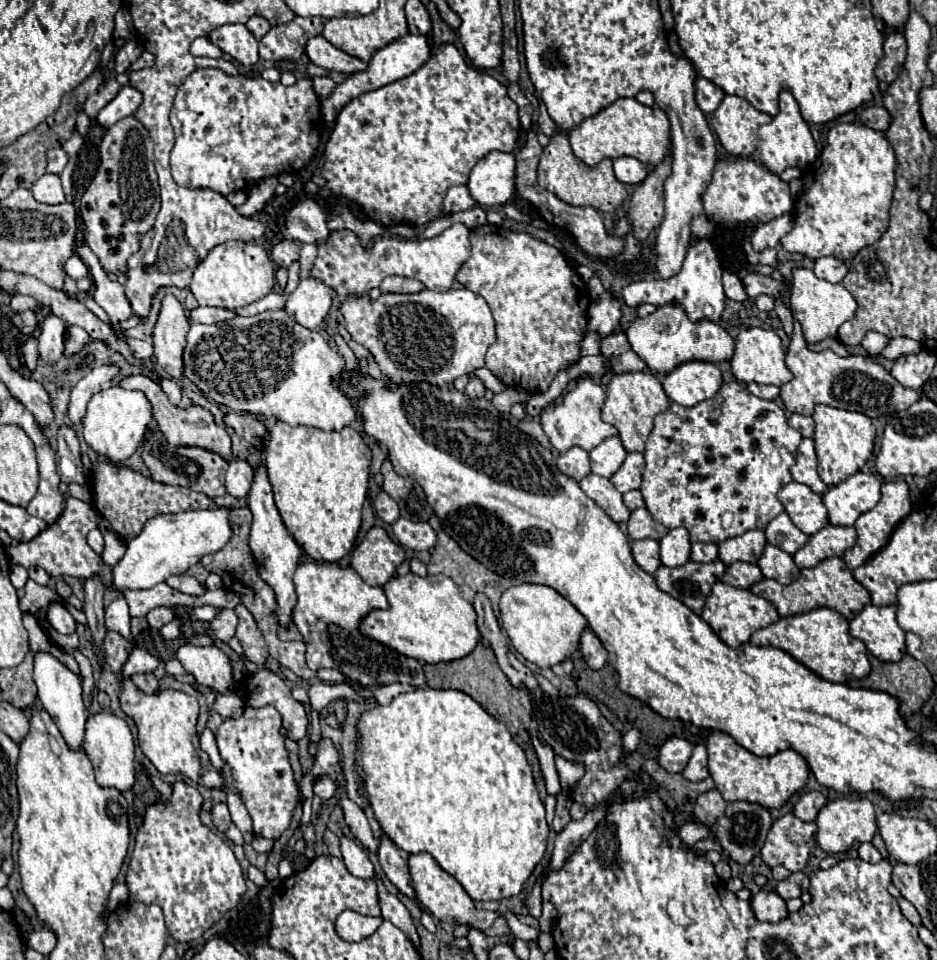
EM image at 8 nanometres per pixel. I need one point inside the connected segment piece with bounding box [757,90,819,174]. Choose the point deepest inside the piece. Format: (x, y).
(786, 141)

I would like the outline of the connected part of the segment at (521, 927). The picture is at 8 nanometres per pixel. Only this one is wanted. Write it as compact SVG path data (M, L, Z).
M507 912L507 914L505 914L505 918L507 918L507 922L509 922L509 926L511 926L511 930L513 930L513 934L515 934L516 938L525 942L537 941L539 933L535 928L519 922L519 918L517 918L517 916L513 916L511 912Z

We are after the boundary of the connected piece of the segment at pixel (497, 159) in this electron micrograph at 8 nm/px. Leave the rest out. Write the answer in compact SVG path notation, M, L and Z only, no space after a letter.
M491 152L481 158L469 174L467 188L479 206L503 206L515 188L515 156Z

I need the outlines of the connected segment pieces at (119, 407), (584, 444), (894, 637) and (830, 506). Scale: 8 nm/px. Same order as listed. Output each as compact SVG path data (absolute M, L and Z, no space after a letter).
M111 386L103 392L97 392L89 400L83 418L83 438L99 456L109 458L111 462L125 462L141 446L149 422L151 422L151 404L143 392L137 390L131 392L119 386Z
M591 378L577 380L575 386L571 386L571 390L567 390L559 400L549 404L541 412L541 426L543 426L543 432L547 434L549 442L559 452L565 452L573 446L579 446L579 448L589 452L601 440L609 438L609 436L617 436L617 428L613 428L611 424L605 424L601 420L601 406L603 406L605 396L607 396L605 390L599 384L595 384Z
M867 604L849 622L849 634L865 642L867 650L883 662L897 662L905 654L905 632L897 626L895 610L895 604Z
M857 472L849 478L845 478L843 482L835 484L835 486L829 486L827 492L823 494L823 504L829 512L829 522L833 526L853 526L855 520L863 514L863 512L869 512L881 498L881 482L873 476L873 474L865 474L865 472Z

